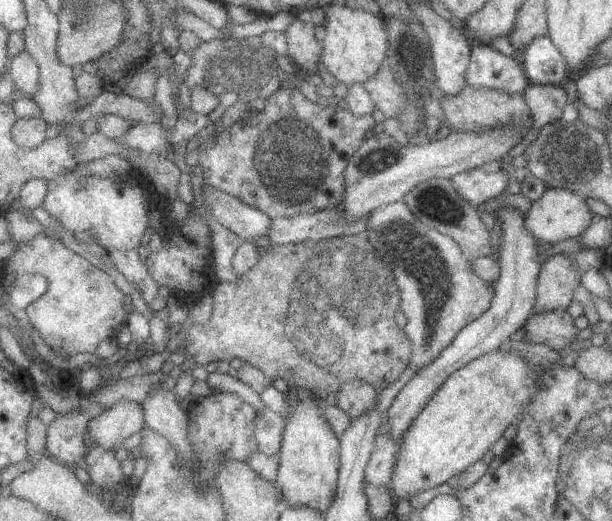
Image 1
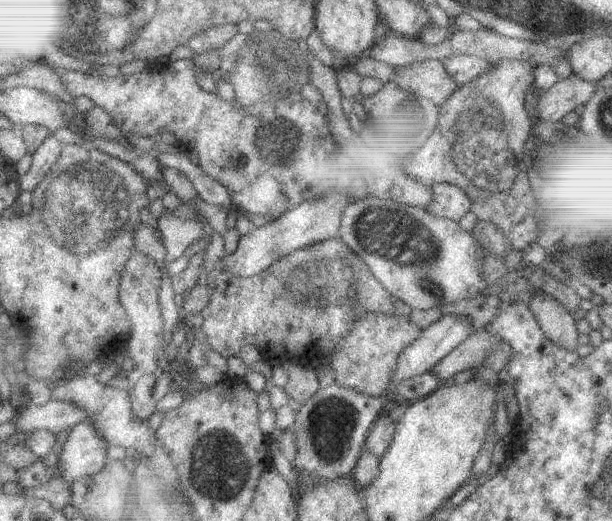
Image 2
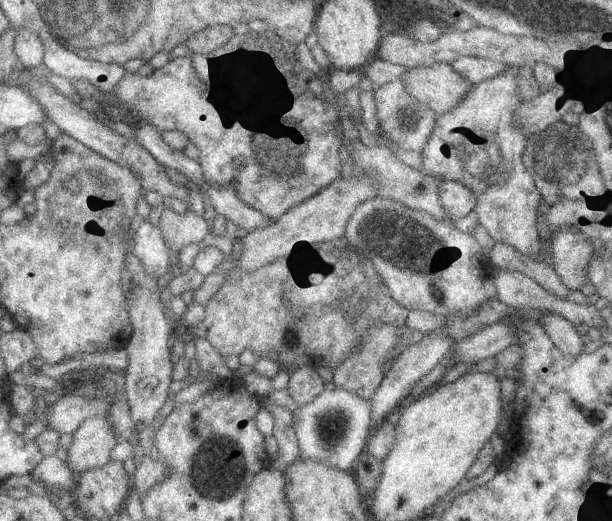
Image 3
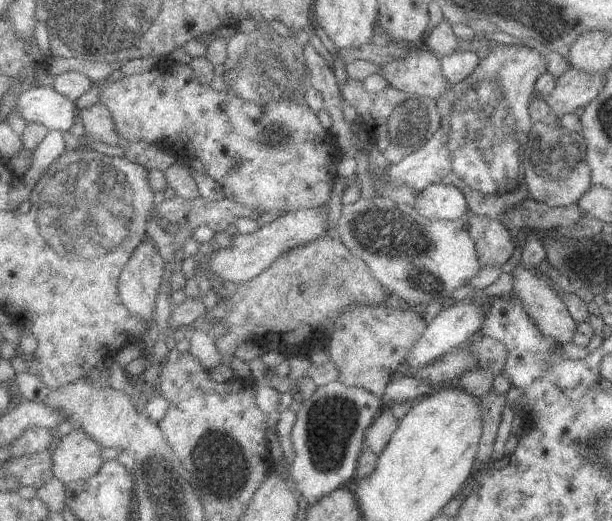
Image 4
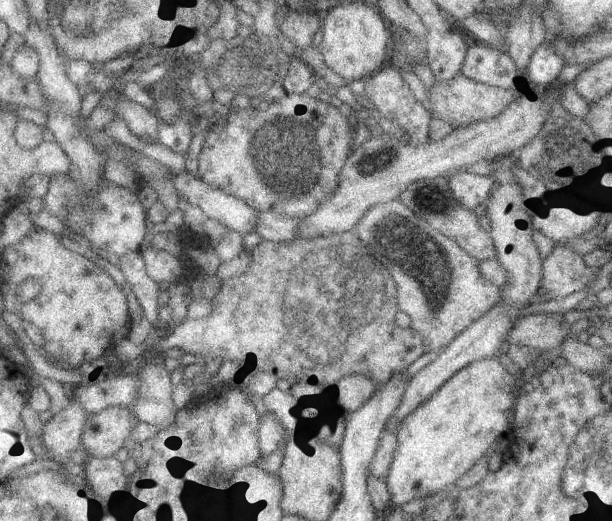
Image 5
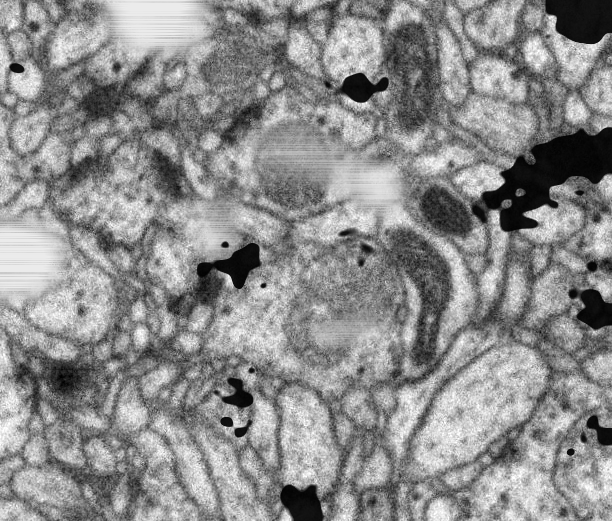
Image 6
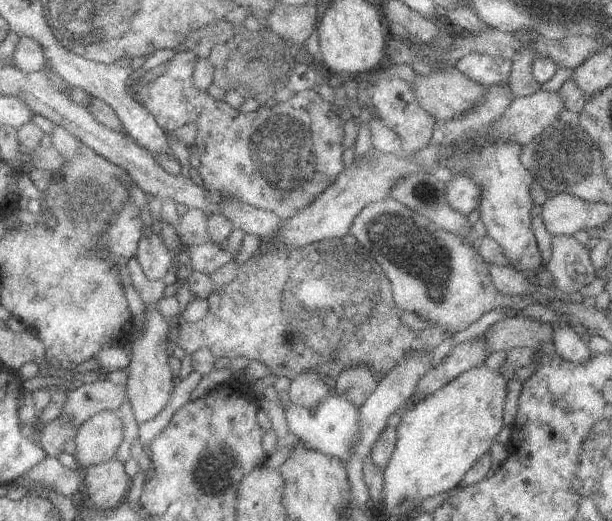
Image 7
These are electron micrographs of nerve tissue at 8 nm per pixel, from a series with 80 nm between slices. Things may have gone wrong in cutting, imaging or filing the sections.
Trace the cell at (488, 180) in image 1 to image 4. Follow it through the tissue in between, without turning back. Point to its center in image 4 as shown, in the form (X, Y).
(436, 202)

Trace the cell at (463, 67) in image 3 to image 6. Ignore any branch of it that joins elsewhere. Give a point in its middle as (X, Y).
(494, 76)

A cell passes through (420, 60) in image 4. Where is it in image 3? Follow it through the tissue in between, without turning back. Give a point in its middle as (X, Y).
(438, 88)

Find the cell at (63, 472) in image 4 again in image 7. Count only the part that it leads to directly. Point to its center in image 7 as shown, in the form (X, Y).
(98, 441)

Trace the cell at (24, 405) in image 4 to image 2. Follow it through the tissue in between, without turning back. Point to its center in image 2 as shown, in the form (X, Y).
(57, 416)

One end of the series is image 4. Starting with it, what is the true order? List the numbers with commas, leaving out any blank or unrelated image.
4, 2, 3, 7, 5, 1, 6

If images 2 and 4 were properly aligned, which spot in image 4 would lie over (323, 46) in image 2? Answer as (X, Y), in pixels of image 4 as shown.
(323, 46)

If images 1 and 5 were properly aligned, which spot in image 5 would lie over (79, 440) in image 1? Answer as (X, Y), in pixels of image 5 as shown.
(79, 440)

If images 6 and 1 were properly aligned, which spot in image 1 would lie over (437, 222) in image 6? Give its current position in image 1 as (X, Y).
(437, 222)

